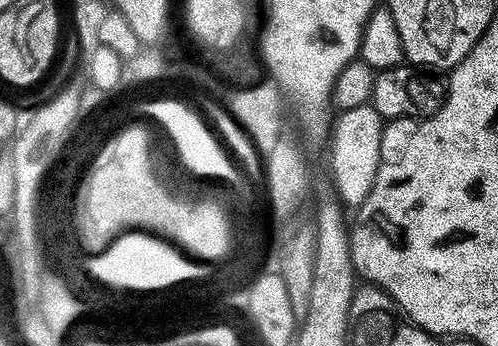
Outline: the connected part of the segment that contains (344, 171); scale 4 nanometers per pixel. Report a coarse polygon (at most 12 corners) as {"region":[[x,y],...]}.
{"region":[[370,103],[334,117],[331,180],[338,203],[369,198],[384,119]]}

